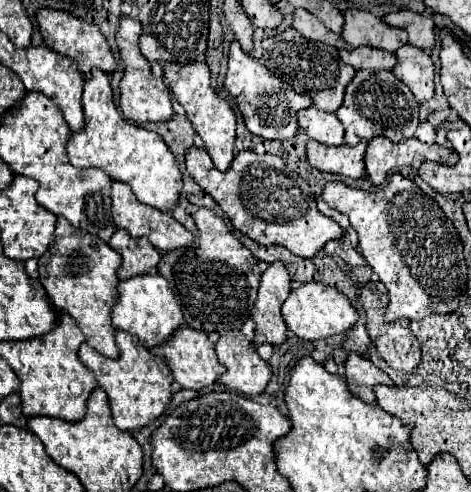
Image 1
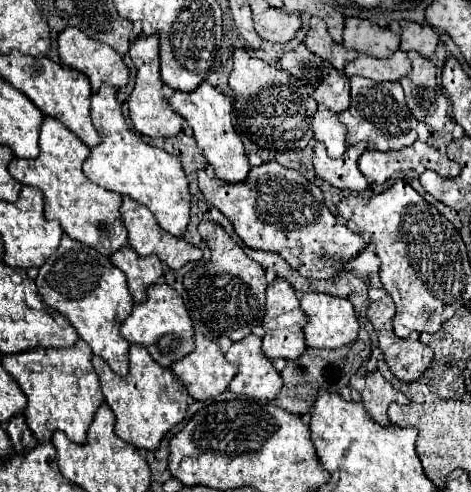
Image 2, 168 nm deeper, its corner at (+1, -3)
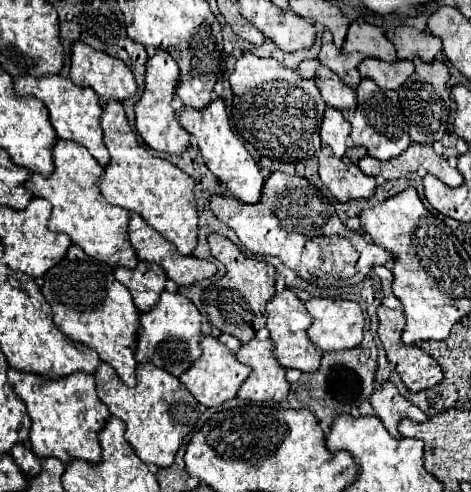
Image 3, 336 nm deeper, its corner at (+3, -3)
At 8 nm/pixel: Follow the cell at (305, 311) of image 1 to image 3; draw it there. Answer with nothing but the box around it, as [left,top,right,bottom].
[305,299,365,351]

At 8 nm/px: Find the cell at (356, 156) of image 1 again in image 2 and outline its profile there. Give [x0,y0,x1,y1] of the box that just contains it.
[313,143,369,191]

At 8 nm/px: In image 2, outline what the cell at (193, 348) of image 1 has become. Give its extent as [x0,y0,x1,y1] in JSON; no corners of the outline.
[171,335,235,401]

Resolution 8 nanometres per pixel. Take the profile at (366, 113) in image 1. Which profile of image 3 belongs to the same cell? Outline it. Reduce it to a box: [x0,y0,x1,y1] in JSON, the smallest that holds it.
[343,79,411,159]

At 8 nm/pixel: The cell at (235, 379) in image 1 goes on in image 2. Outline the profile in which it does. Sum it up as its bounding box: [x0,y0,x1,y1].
[225,333,283,401]

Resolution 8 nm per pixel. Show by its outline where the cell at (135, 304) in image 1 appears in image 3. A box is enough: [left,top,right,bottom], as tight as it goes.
[135,291,201,377]

